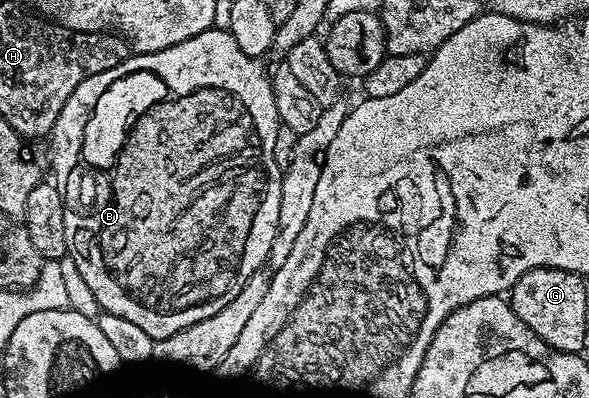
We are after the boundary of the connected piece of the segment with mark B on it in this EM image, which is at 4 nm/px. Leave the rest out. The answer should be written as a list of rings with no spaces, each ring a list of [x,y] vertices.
[[[226,28],[206,30],[181,44],[173,44],[152,54],[132,53],[113,68],[97,72],[97,76],[89,76],[77,84],[73,96],[65,100],[61,116],[57,116],[49,143],[51,162],[56,172],[67,174],[61,181],[67,254],[73,264],[77,264],[77,272],[81,272],[81,280],[85,280],[100,311],[130,320],[153,340],[167,338],[181,328],[216,314],[227,303],[227,299],[241,292],[243,285],[258,270],[264,269],[277,236],[277,216],[281,212],[283,170],[273,158],[273,142],[280,125],[275,91],[268,71],[263,71],[256,59],[245,56],[245,52],[237,48],[237,40],[233,40],[231,31]]]

